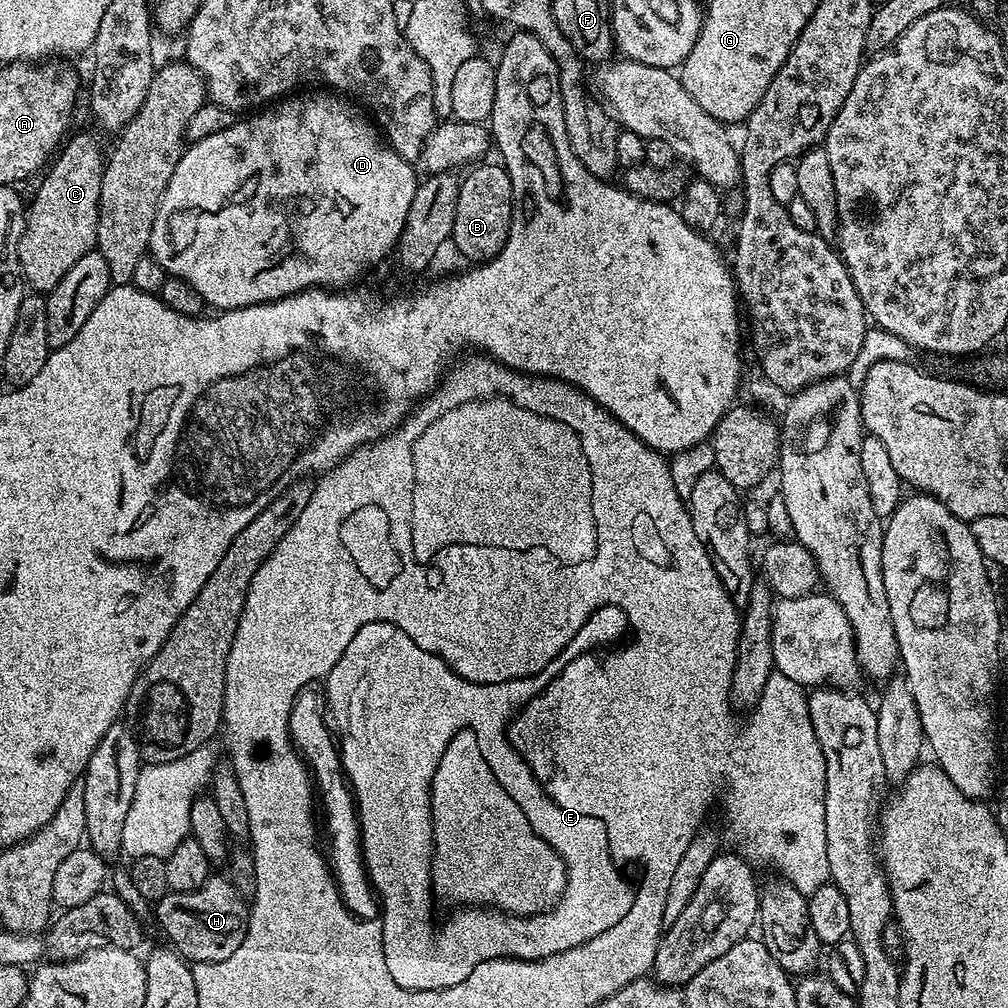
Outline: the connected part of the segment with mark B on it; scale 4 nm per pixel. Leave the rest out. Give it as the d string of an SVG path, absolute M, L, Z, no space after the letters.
M480 162L463 173L459 181L457 206L454 209L454 224L451 243L465 256L468 262L492 260L506 246L512 221L512 183L503 163Z

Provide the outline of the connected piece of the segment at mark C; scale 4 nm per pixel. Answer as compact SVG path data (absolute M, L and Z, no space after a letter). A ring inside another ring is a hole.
M80 132L69 135L66 143L57 151L54 159L43 173L44 181L38 187L38 196L34 197L26 208L24 233L18 242L18 258L22 279L29 289L36 294L47 294L66 278L70 266L82 258L82 254L96 248L98 234L98 214L100 213L100 191L102 174L106 163L105 153L100 153L100 144L92 136Z

